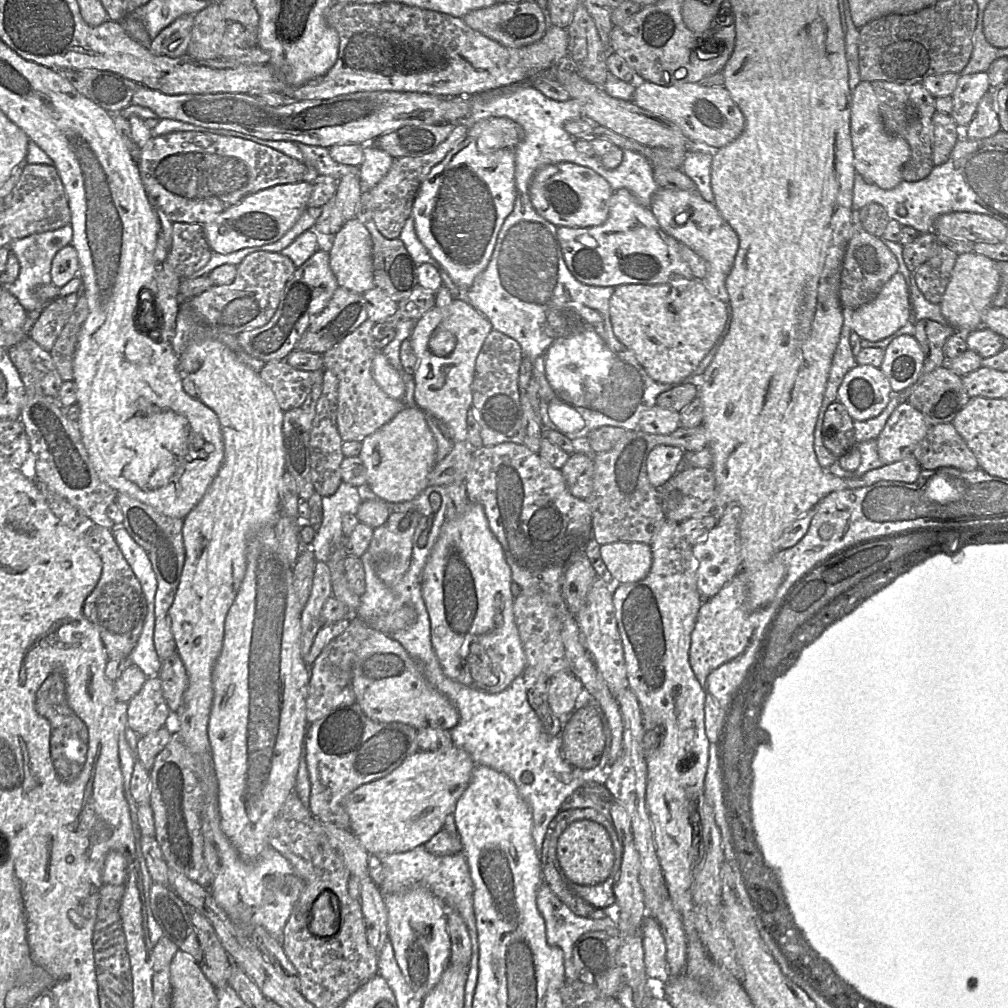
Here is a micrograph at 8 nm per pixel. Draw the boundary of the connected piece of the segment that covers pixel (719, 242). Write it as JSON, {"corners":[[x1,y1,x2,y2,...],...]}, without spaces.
{"corners":[[659,188,653,195,650,209,661,228,680,244,685,244,705,262,706,275,701,280,708,292,729,305,725,281,738,250,738,236,720,215,716,206,706,201,695,189,692,191]]}

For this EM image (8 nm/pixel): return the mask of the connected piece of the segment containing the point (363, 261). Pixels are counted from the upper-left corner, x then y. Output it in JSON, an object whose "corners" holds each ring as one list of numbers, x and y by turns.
{"corners":[[355,217,339,229,330,245,330,267,339,286,359,294,375,287,372,240]]}

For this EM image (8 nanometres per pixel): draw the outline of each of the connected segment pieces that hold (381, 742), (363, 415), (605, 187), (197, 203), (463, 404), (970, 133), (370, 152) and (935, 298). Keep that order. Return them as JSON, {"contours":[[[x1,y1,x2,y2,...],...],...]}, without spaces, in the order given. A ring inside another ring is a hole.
{"contours":[[[354,702,337,707,308,726,305,740,305,756,311,783,310,811,320,822,329,822,341,829,350,830,350,818,345,809,346,797,360,786,381,779,396,768,405,759,419,750,418,730,399,723,381,723,370,719]],[[367,318,352,333,322,354,324,370,332,371,338,378,337,427,343,442,362,442,406,407,403,400,389,397,372,377,372,361,378,352,371,335,374,325]],[[559,162,540,168,529,186,535,210,557,227,585,228,601,225,608,217,613,193,610,184,598,173,571,162]],[[178,131,152,137,137,152,145,191,174,222,205,225,246,196,281,184,303,181,307,165,251,140,213,132]],[[455,298,445,307,433,307,425,312,415,324,410,335,411,346,418,358,417,368,413,375,414,398,416,404,425,412,430,413,437,421,443,423,450,432,452,442,465,442,468,438,467,415,472,407,472,384,475,375,476,359,488,334,493,329,491,322,464,298],[443,326,456,337,456,346,451,354,445,357,434,355,429,349,429,339,436,327]],[[990,89,979,101,975,117,962,132,969,140,979,140,991,137,1000,130,995,91]],[[373,143,362,145,363,161,359,166,361,191,369,192,388,173,393,157]],[[940,243,933,249,932,256,913,272,927,301,941,303,957,258,957,253]]]}

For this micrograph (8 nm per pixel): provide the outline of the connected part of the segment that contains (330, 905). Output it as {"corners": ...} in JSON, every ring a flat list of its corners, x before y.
{"corners":[[326,890,314,902,309,924,310,932,318,937,333,936,340,926,340,907,337,896]]}

